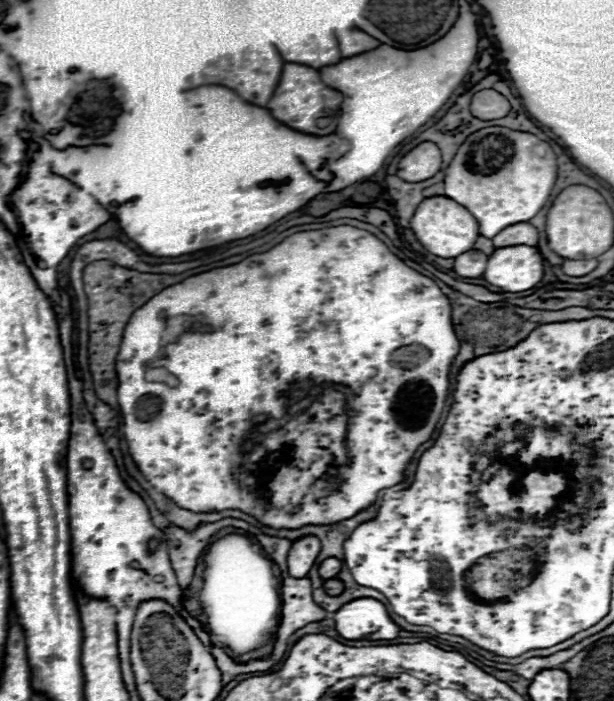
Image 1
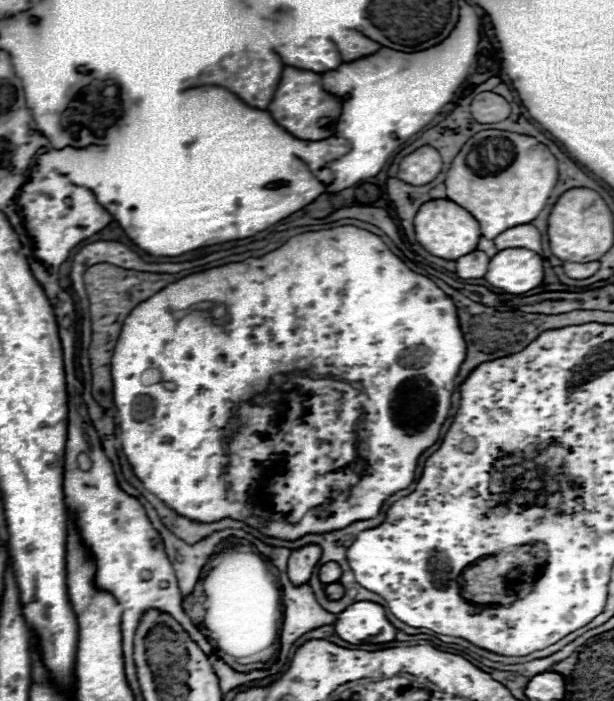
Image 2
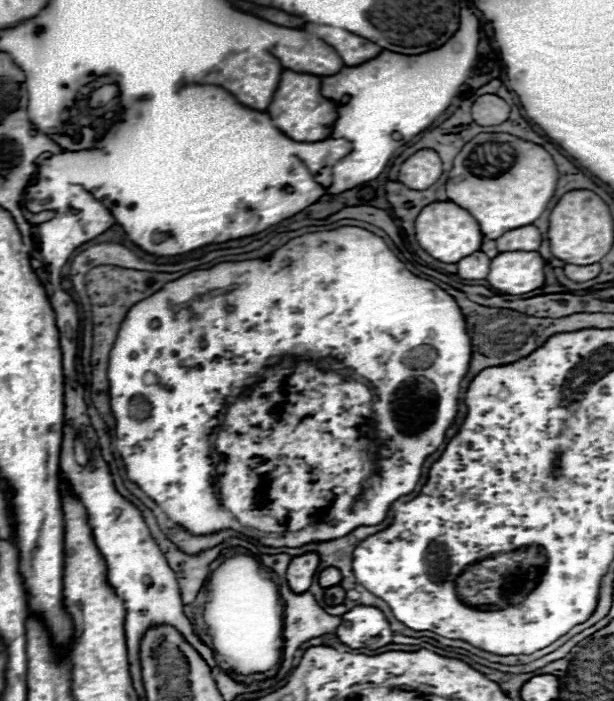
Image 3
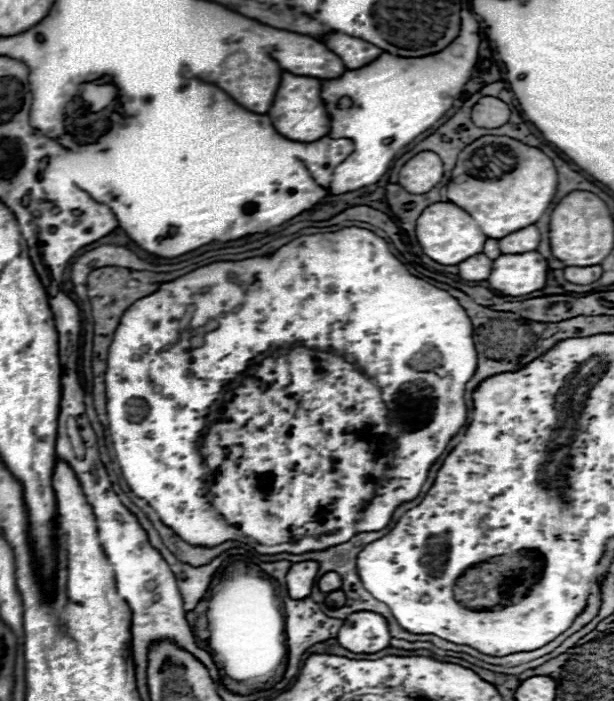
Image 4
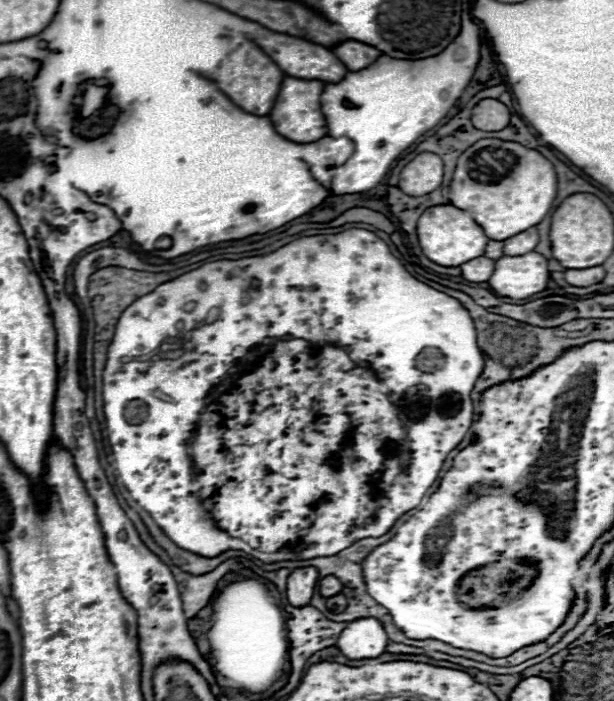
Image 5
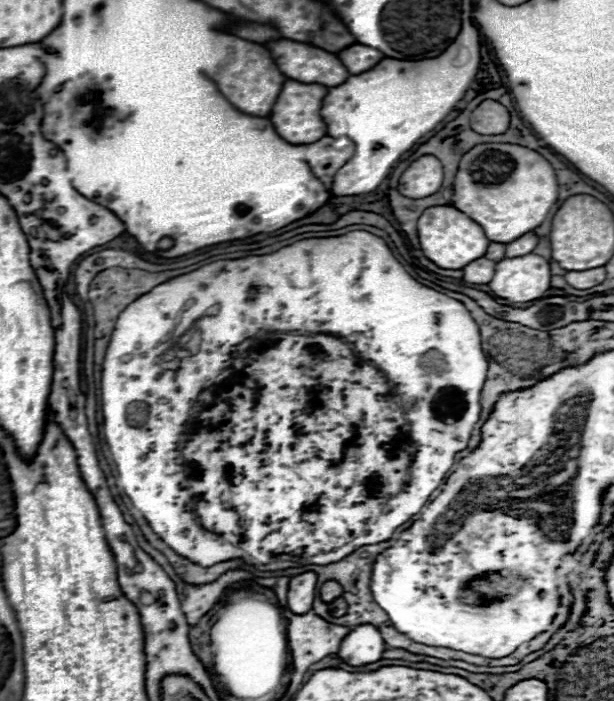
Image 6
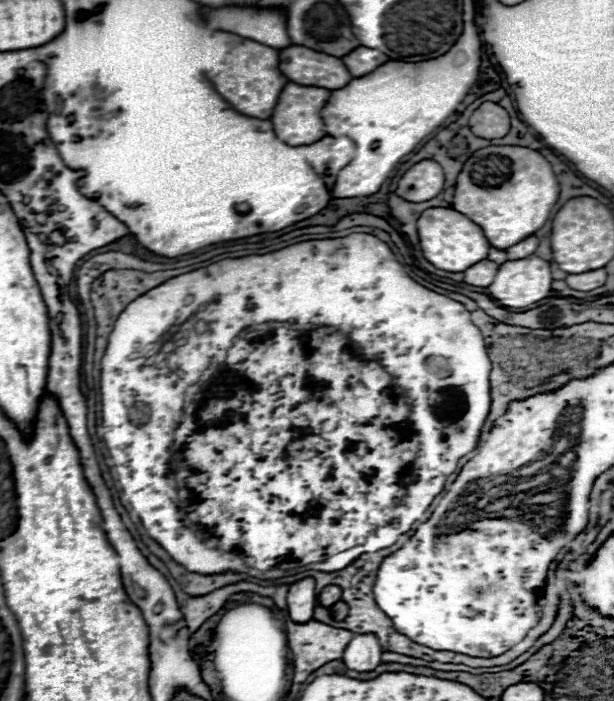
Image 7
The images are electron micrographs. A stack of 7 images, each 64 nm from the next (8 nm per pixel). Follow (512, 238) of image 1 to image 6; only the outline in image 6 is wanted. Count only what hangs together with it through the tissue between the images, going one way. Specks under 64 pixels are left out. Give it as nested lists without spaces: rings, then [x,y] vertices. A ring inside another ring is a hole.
[[[526,232],[520,236],[520,240],[512,240],[512,244],[506,246],[506,256],[516,258],[516,256],[526,256],[530,254],[538,244],[538,236],[534,232]]]

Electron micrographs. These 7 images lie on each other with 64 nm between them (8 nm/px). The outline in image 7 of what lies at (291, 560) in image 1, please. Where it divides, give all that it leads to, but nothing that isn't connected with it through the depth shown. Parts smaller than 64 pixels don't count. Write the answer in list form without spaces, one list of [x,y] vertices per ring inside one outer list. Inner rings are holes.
[[[312,576],[290,584],[288,590],[288,614],[294,622],[308,622],[314,614],[316,606],[316,582]]]

